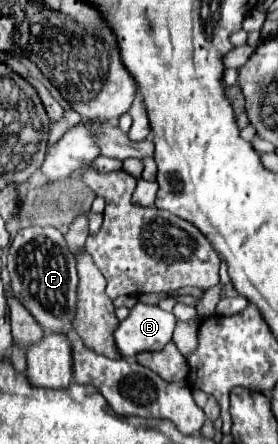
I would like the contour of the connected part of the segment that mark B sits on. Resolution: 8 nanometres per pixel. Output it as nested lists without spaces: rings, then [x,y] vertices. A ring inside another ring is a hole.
[[[138,302],[130,310],[130,316],[116,328],[116,346],[124,358],[136,356],[144,350],[164,348],[172,342],[176,322],[178,320],[172,312],[164,312],[156,304]]]

